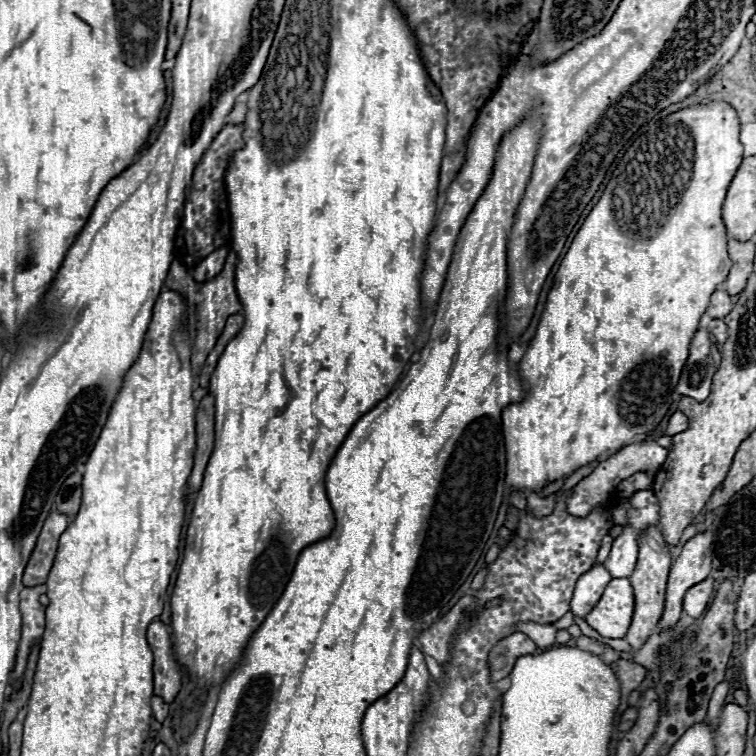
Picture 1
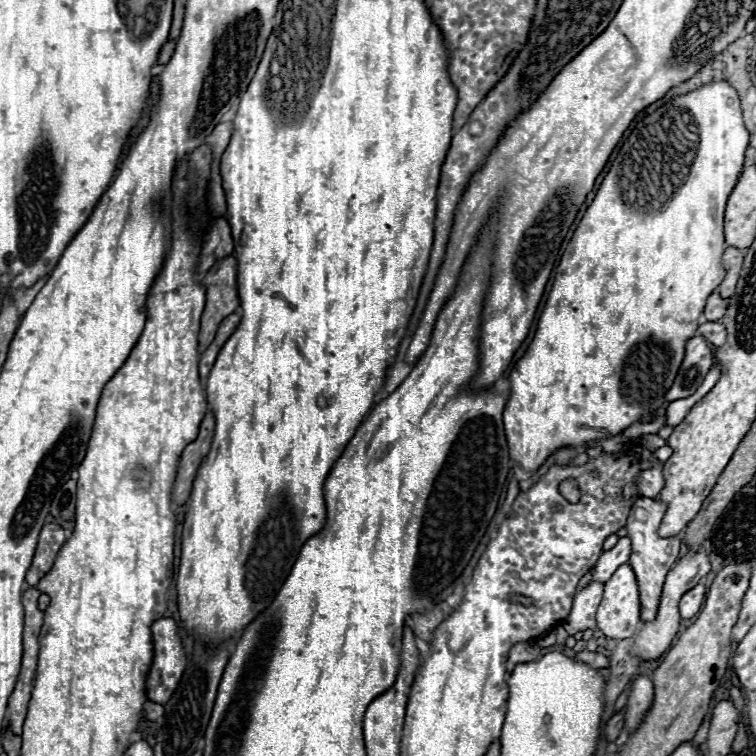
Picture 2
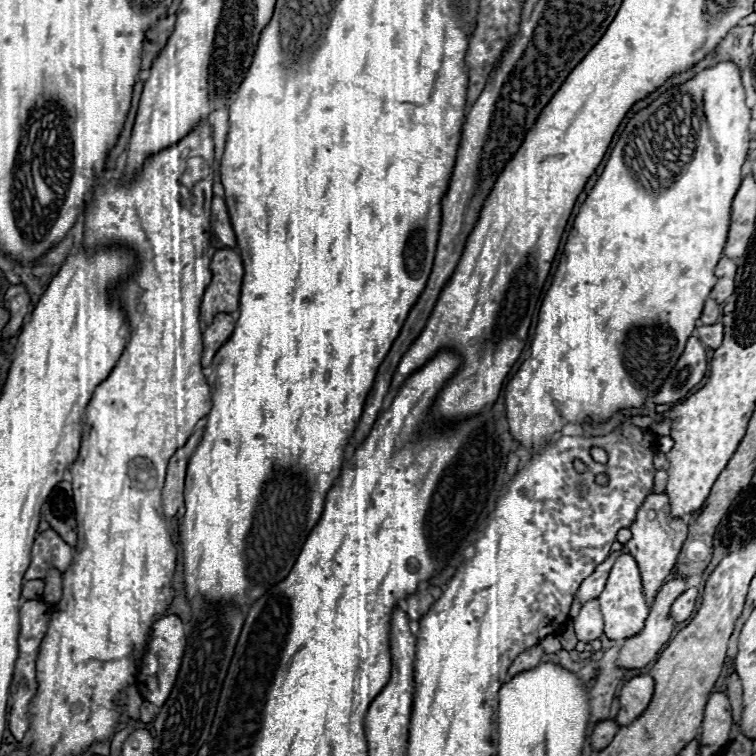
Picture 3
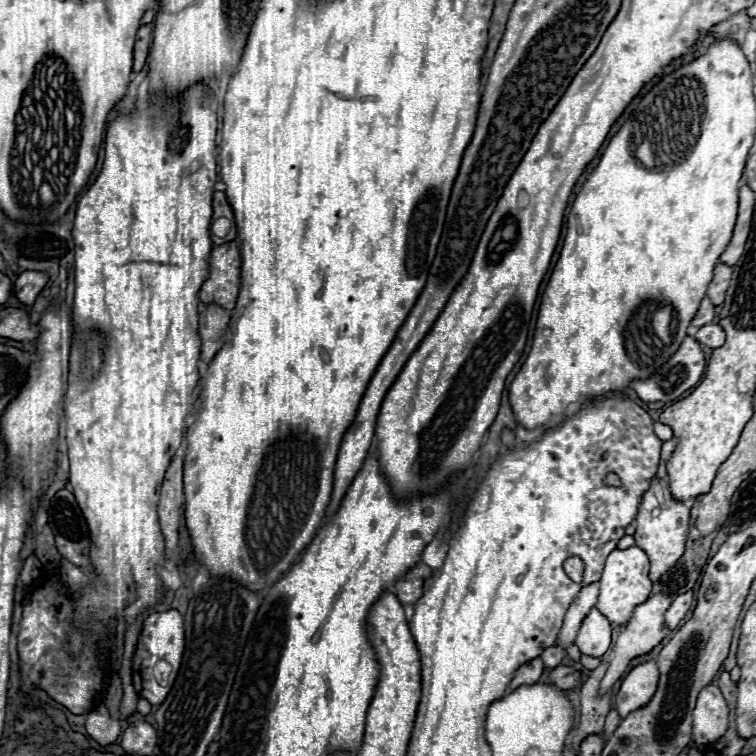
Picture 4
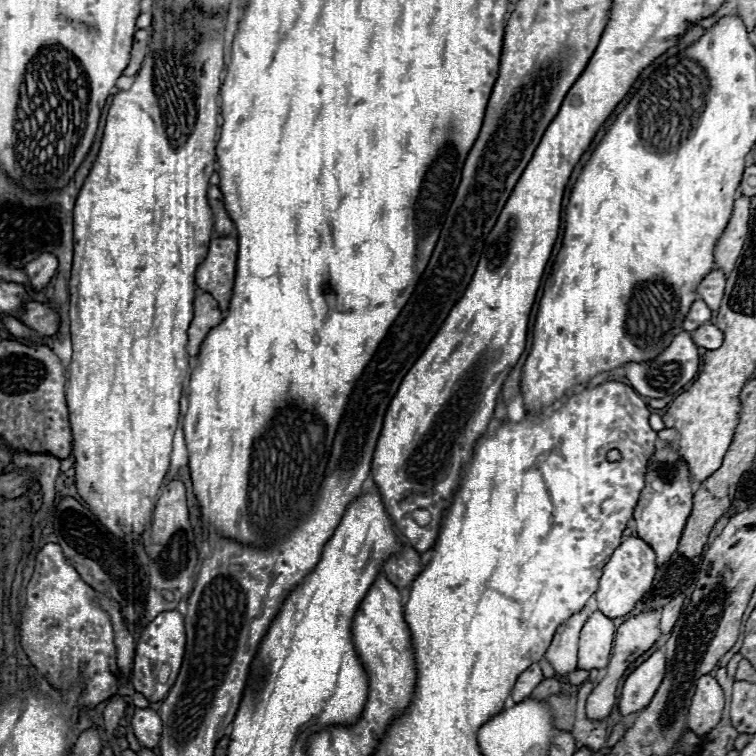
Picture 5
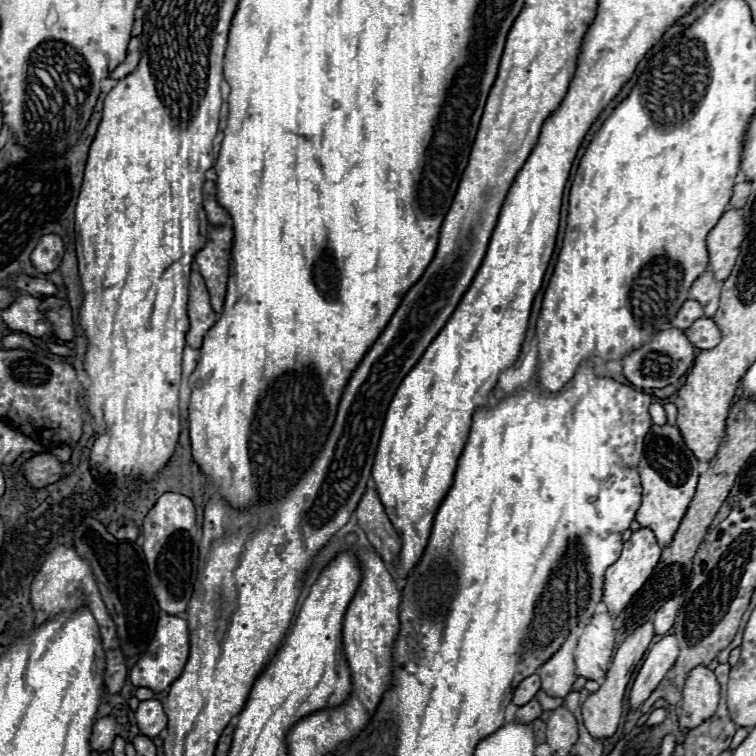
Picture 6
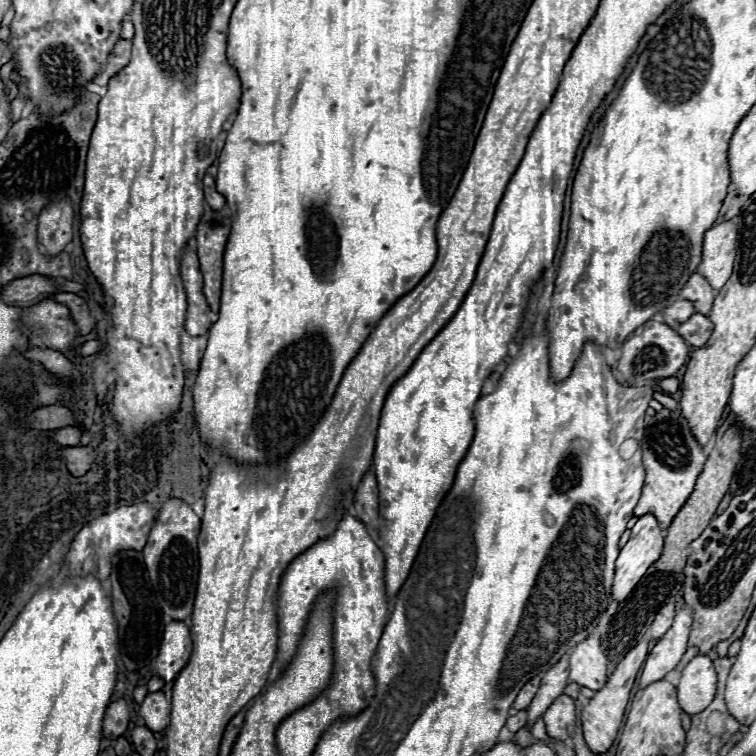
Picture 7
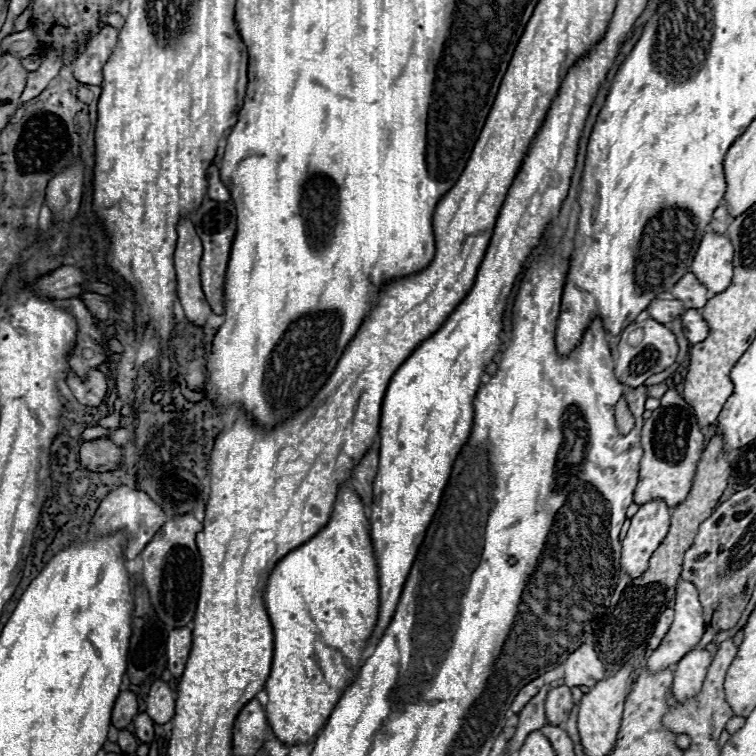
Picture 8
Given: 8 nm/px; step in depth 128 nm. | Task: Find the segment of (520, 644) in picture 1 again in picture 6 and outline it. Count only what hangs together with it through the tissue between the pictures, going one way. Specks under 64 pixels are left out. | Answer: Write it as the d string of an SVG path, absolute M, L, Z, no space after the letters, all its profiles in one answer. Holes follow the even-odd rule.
M530 674L528 678L524 678L524 680L518 684L512 702L514 702L516 706L522 706L522 704L526 704L528 700L532 700L538 690L540 690L540 676L538 676L538 674Z

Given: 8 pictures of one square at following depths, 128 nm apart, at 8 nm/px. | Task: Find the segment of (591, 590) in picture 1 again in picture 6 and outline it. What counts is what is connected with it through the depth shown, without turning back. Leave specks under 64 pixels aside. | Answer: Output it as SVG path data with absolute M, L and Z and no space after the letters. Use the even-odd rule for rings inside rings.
M604 612L594 614L574 650L578 676L588 680L602 680L606 676L614 648L614 634L616 632L610 616Z

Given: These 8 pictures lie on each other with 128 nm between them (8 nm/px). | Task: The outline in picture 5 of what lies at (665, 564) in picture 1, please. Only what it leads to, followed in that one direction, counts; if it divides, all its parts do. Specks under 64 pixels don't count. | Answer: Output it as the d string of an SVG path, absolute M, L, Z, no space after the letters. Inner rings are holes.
M658 442L656 452L650 458L648 472L646 472L646 486L640 492L638 506L634 508L634 520L638 538L650 544L650 548L656 552L656 566L664 566L670 556L676 552L682 530L686 526L686 520L692 512L692 484L688 480L688 468L686 462L680 460L676 446L664 446Z

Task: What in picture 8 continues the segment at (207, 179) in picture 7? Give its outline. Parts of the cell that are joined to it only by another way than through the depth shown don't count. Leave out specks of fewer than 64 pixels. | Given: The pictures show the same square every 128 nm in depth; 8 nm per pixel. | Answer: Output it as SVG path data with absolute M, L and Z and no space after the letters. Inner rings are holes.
M210 166L208 168L208 198L214 200L214 202L226 202L230 200L230 192L228 188L220 182L220 176L218 176L218 168L216 166Z

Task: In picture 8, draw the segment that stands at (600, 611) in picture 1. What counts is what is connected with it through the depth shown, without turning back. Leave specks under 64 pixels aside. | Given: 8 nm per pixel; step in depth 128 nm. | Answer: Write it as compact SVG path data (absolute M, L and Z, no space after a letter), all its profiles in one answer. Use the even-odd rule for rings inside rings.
M646 502L640 506L632 518L630 530L622 542L620 572L628 578L638 578L644 574L652 552L666 538L670 526L670 508L660 502Z

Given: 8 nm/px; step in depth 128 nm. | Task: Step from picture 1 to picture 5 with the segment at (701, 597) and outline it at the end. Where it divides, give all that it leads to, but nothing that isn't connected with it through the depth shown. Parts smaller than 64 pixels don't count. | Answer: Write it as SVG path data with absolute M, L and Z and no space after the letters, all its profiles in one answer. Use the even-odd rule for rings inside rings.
M678 596L678 598L674 598L670 604L666 604L666 606L662 608L662 620L660 620L660 630L662 630L662 634L668 634L668 632L674 628L676 620L678 620L678 616L680 616L682 604L684 604L684 596Z

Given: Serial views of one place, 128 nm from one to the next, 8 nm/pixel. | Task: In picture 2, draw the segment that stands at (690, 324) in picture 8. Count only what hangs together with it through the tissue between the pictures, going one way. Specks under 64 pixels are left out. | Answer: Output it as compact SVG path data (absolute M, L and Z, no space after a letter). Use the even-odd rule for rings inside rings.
M706 322L698 326L698 334L702 334L714 346L722 346L726 342L726 328L720 322Z

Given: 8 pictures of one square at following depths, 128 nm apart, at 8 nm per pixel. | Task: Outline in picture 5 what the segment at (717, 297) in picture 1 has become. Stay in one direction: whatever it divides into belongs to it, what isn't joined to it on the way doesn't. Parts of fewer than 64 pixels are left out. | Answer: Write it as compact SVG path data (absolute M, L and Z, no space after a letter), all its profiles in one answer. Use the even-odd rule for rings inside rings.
M696 300L696 302L692 304L692 308L690 308L690 312L688 312L682 328L688 330L688 332L690 332L690 330L696 330L698 326L706 324L706 322L710 320L710 316L712 316L712 310L710 310L702 300Z

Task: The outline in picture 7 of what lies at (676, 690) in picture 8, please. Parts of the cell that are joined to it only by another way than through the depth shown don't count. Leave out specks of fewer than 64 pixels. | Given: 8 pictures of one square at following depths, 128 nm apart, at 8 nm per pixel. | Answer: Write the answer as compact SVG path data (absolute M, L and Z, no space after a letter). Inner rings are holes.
M694 656L682 670L678 684L678 702L686 714L702 712L716 694L716 672L708 656Z

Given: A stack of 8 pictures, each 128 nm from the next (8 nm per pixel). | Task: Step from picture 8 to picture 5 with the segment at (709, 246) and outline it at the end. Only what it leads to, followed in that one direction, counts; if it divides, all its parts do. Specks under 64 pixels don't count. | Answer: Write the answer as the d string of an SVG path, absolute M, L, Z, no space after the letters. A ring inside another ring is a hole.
M740 196L734 204L732 218L714 250L718 270L730 272L734 268L748 234L748 216L750 216L750 198Z

